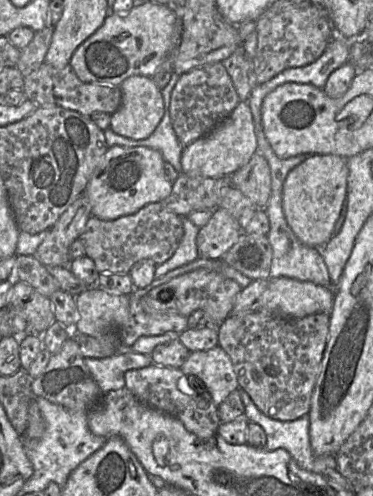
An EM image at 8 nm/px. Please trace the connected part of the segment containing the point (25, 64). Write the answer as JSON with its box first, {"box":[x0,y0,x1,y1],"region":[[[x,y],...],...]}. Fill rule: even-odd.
{"box":[16,26,53,78],"region":[[[47,26],[43,30],[36,32],[32,42],[21,51],[16,68],[19,69],[24,78],[44,64],[51,45],[53,32],[53,26]]]}

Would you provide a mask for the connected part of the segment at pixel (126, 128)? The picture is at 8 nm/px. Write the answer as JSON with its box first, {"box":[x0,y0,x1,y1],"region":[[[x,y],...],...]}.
{"box":[110,75,165,140],"region":[[[141,75],[125,79],[119,87],[122,92],[122,101],[117,111],[111,115],[110,129],[120,136],[133,140],[148,138],[164,116],[165,107],[161,90],[153,78]]]}

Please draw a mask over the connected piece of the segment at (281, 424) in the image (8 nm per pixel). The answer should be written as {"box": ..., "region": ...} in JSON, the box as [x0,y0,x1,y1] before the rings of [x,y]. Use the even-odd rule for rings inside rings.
{"box":[238,387,336,474],"region":[[[239,387],[238,391],[245,409],[244,418],[259,424],[266,433],[267,450],[283,448],[300,468],[317,474],[323,474],[326,469],[336,469],[335,456],[314,455],[309,439],[308,414],[293,421],[276,420],[263,414],[244,389]]]}

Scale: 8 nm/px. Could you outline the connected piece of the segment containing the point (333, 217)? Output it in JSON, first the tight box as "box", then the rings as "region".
{"box":[282,154,348,248],"region":[[[314,154],[292,169],[282,190],[282,208],[289,227],[303,244],[322,248],[333,236],[347,195],[348,158]]]}

